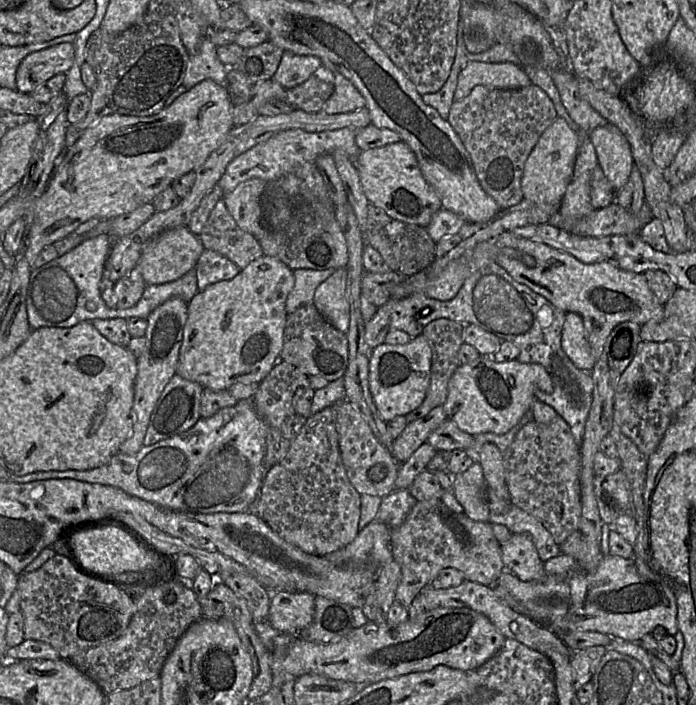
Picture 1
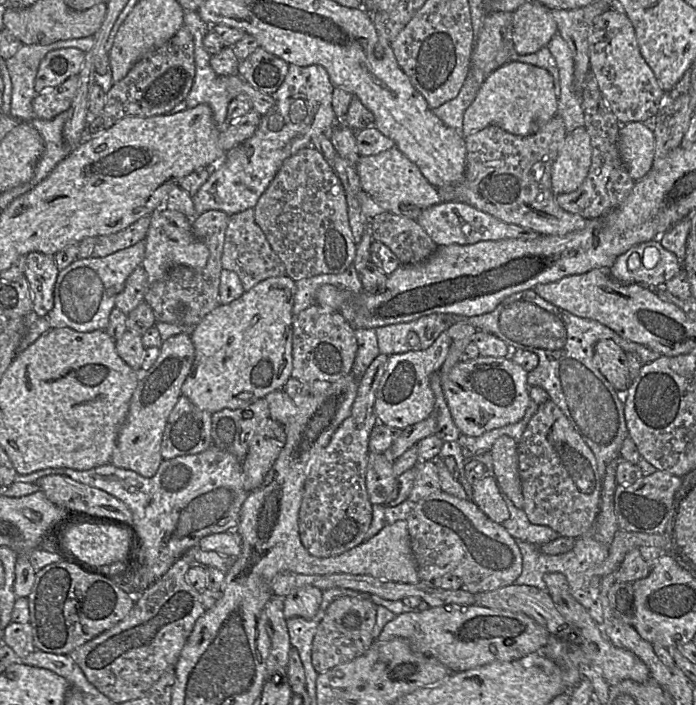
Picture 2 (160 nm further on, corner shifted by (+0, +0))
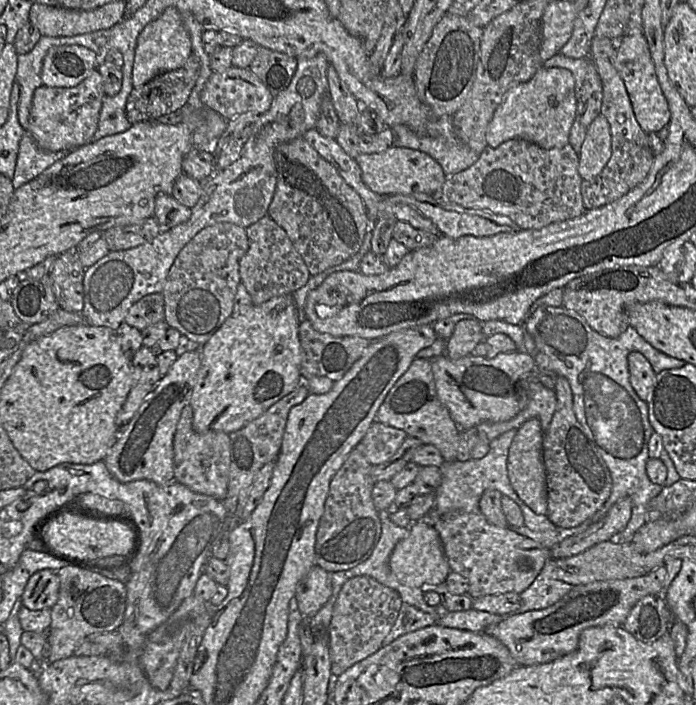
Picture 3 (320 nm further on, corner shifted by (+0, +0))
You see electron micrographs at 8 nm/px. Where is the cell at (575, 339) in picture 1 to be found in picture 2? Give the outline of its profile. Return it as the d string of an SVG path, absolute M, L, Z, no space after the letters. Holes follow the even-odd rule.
M611 339L597 342L594 350L600 372L618 392L626 393L632 381L626 352Z

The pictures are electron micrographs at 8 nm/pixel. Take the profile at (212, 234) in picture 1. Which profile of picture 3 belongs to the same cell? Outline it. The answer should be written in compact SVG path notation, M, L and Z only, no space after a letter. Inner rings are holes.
M268 215L245 230L249 248L240 260L239 273L253 305L260 305L274 297L292 295L308 282L311 275L303 258L286 231Z

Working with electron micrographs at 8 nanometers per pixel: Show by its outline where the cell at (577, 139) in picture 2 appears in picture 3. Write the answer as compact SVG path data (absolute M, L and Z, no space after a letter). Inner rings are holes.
M599 115L586 129L584 142L578 154L578 172L589 181L598 176L612 154L611 131L608 120Z

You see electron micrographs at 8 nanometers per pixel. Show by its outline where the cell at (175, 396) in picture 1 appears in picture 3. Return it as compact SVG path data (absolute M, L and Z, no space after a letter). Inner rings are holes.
M187 405L179 418L173 440L173 470L175 481L195 493L224 501L227 496L230 472L228 434L222 432L197 433L193 430L193 410Z

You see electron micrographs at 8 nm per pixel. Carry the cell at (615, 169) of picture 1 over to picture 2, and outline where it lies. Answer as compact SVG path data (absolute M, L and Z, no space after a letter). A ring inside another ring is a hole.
M643 122L622 124L619 130L618 150L629 175L635 181L642 179L654 165L653 130Z

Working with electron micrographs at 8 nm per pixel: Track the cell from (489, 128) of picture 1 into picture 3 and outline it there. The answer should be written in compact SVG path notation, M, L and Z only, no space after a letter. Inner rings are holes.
M510 139L495 148L488 146L481 154L479 154L477 161L472 166L450 177L447 177L441 189L432 196L441 204L454 204L463 209L485 210L506 216L515 222L521 230L540 229L556 222L577 218L586 211L581 194L581 185L583 179L578 172L578 165L579 156L570 144L567 144L561 148L545 149L523 139Z

